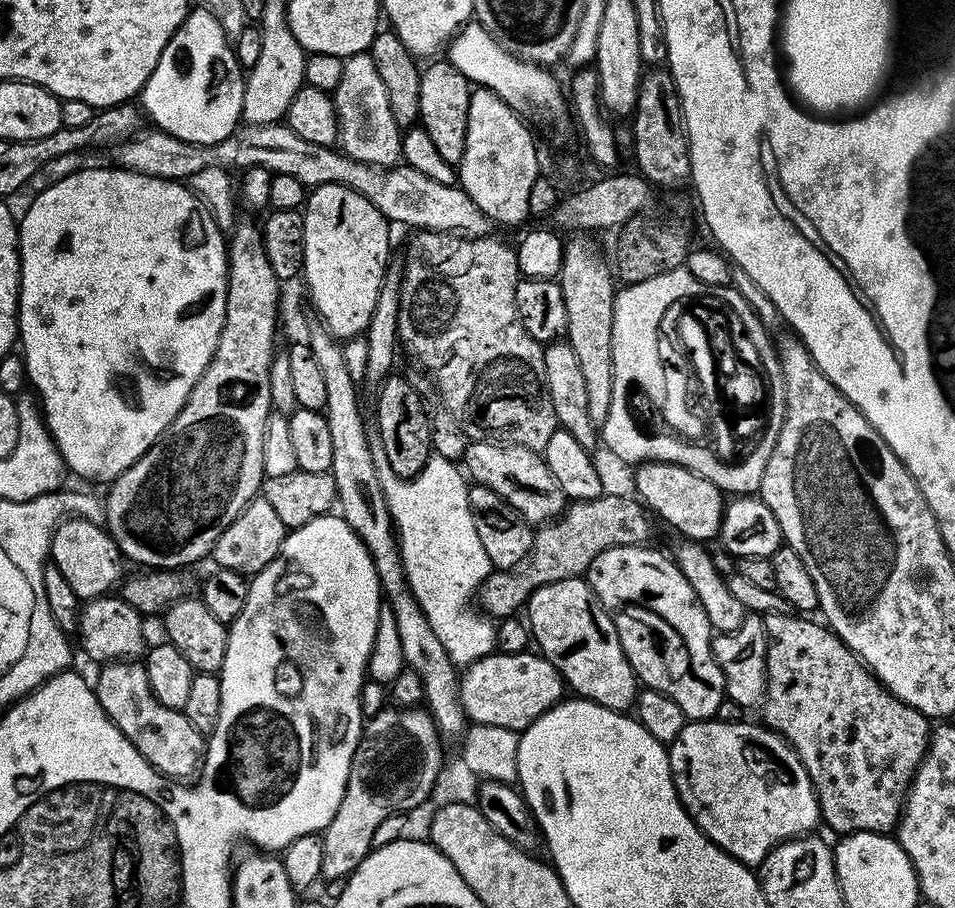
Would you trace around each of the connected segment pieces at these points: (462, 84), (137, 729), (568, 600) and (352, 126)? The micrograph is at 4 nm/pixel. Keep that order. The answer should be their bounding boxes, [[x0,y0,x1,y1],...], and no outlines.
[[418,58,473,166],[94,662,205,778],[526,576,638,713],[332,53,402,167]]

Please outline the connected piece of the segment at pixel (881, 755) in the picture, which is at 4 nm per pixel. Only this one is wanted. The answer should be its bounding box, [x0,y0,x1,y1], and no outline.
[762,612,929,834]

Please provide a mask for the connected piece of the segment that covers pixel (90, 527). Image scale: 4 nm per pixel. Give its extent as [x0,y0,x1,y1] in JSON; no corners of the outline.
[49,516,124,600]

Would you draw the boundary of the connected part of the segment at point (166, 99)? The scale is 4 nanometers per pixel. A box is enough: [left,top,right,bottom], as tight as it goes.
[138,6,245,144]

